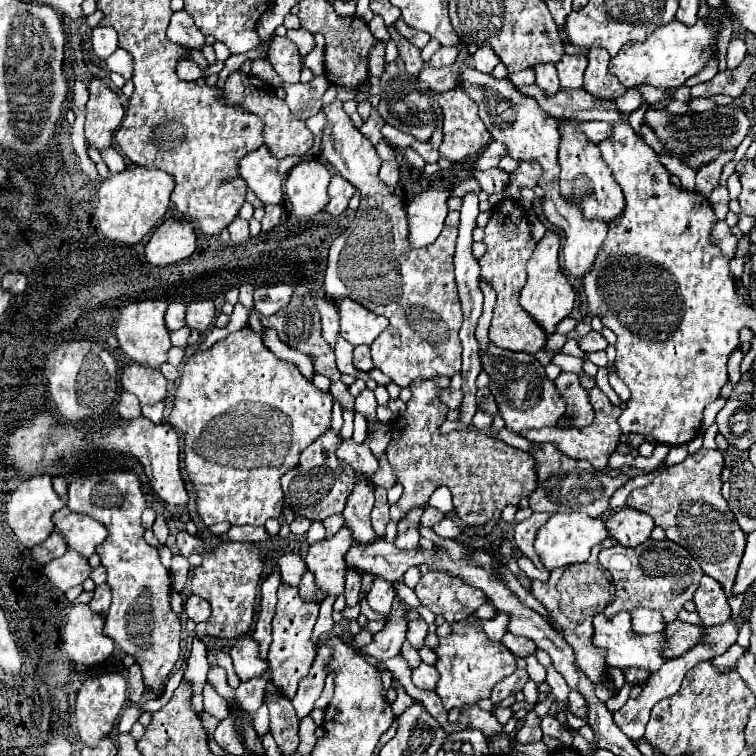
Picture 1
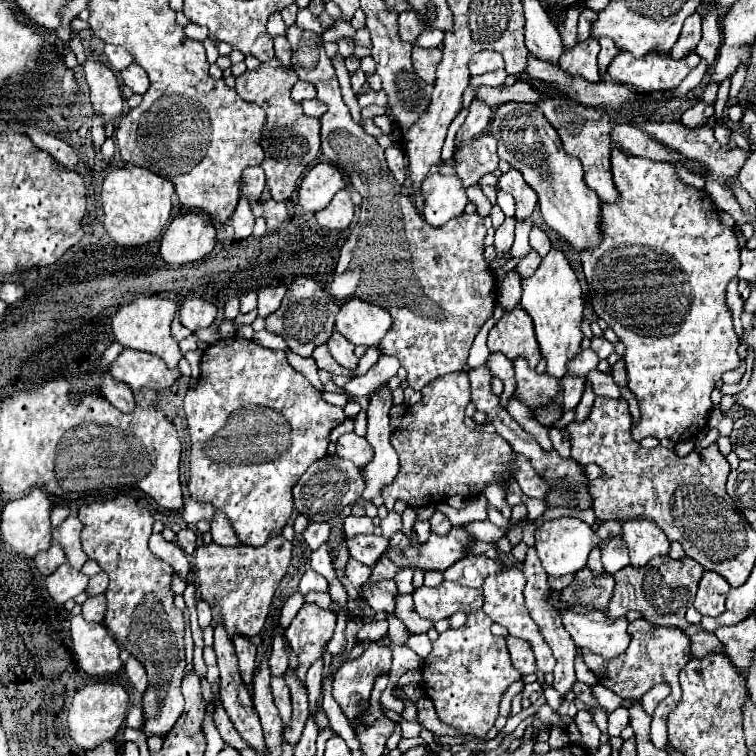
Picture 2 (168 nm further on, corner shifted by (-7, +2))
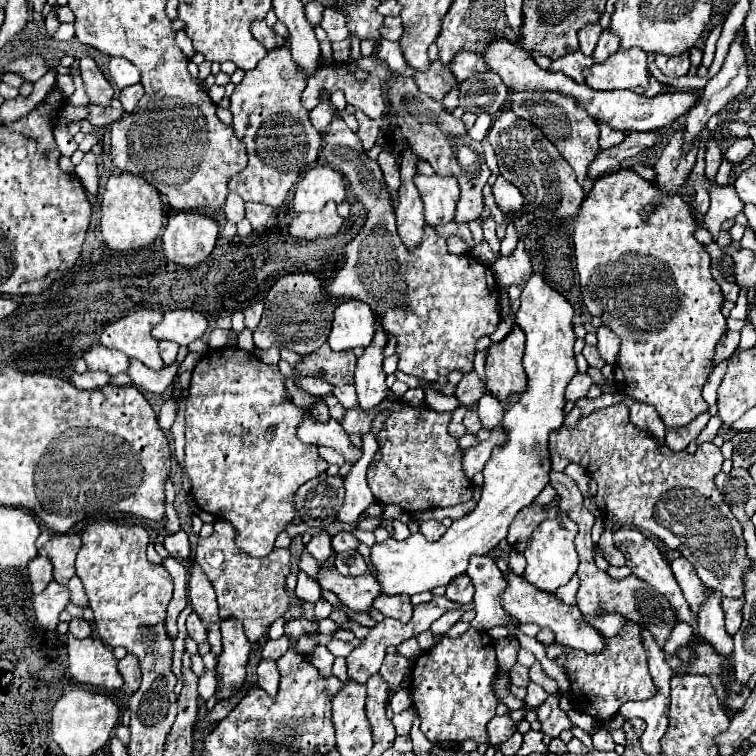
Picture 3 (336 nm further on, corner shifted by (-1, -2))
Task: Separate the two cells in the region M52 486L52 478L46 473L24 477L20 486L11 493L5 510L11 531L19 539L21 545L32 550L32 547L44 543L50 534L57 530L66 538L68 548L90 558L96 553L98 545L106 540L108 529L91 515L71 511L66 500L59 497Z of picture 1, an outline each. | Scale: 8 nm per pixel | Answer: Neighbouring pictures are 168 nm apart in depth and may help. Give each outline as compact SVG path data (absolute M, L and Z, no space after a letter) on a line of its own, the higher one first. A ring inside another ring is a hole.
M46 473L24 477L20 486L11 493L5 515L11 531L19 539L20 544L32 550L32 547L44 543L55 530L53 515L67 506L66 500L58 496L52 487L52 478Z
M68 506L54 513L53 522L55 530L66 538L68 548L87 558L96 553L96 548L106 540L108 534L106 526L96 521L95 517L71 511Z

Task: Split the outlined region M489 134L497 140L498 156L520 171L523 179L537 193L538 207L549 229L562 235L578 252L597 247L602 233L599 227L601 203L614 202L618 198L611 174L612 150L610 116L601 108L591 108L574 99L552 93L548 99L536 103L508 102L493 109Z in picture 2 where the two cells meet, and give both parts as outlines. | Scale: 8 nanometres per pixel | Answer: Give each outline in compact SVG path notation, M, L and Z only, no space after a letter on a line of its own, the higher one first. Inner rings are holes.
M552 93L548 99L543 99L536 105L541 108L542 115L561 138L563 150L566 155L576 157L581 161L584 181L602 202L614 202L618 198L617 188L614 187L613 174L611 174L610 153L612 150L610 116L601 108L591 108L574 99L558 93Z
M508 102L493 110L488 132L497 140L498 156L509 163L513 170L520 171L527 185L537 193L538 207L547 227L562 235L578 252L597 247L602 240L599 227L602 201L595 191L585 184L581 161L566 155L559 134L545 115L542 115L541 108L536 103Z

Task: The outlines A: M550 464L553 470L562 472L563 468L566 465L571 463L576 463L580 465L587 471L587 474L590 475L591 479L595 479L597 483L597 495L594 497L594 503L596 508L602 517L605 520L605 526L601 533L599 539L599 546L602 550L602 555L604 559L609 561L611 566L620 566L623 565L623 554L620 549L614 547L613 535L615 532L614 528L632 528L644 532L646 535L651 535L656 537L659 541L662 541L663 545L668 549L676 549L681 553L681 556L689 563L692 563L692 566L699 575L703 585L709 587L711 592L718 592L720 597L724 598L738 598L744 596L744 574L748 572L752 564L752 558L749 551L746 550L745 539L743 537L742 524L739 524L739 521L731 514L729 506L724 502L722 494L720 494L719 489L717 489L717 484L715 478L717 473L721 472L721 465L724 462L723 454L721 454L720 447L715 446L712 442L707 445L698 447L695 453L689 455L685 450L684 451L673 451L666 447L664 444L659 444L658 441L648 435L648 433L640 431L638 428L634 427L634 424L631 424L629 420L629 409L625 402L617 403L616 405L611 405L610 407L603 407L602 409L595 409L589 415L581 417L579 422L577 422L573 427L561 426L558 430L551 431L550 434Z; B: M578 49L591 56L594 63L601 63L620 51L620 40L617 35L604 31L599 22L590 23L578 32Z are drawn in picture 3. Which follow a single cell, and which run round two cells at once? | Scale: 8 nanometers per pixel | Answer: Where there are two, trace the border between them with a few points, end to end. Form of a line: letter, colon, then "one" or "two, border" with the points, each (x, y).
A: one
B: two, border (603, 30), (598, 36), (592, 53), (589, 55)

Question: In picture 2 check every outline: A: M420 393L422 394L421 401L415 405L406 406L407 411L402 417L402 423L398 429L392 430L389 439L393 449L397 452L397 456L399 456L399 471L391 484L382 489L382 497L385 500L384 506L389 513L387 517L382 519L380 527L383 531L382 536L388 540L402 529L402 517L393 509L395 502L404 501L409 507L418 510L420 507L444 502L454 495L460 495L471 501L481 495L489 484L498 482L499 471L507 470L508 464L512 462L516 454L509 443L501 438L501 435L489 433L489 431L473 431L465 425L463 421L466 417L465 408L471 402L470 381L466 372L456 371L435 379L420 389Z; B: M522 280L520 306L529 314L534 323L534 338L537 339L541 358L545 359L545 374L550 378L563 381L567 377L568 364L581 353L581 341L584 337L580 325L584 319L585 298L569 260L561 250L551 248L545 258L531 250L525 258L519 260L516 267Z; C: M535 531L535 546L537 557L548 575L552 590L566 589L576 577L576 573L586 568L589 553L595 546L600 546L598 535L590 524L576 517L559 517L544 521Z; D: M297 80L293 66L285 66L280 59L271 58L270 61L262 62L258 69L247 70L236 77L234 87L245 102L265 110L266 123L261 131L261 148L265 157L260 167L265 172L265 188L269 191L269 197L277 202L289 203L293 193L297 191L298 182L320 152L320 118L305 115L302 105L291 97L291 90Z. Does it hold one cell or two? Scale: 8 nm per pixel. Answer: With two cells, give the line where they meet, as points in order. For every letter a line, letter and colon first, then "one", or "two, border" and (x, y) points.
A: one
B: two, border (542, 258), (537, 268), (522, 280)
C: two, border (575, 574), (567, 573), (560, 577), (548, 576)
D: one

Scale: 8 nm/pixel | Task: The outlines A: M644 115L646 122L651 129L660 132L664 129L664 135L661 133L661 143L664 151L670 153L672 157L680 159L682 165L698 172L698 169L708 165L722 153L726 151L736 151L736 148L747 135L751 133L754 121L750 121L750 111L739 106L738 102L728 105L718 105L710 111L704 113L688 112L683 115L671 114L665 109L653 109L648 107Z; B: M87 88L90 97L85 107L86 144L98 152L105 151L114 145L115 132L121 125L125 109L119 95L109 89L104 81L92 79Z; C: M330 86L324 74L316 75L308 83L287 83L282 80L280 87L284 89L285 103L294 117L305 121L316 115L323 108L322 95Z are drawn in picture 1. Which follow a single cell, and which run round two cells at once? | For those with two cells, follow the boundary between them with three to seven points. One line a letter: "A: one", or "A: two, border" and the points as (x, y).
A: one
B: one
C: one

